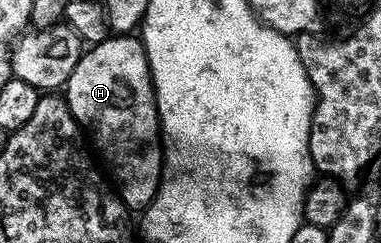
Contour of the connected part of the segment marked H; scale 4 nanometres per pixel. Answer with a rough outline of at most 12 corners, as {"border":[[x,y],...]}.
{"border":[[111,34],[67,75],[65,103],[143,210],[163,153],[142,43]]}

